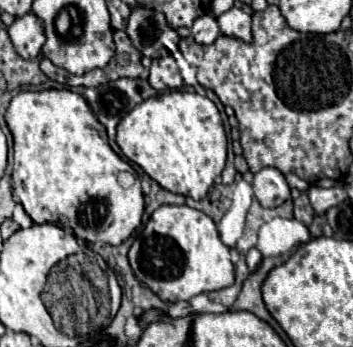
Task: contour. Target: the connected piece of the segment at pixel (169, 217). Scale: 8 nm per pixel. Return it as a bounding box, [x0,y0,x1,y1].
[128,205,234,303]

